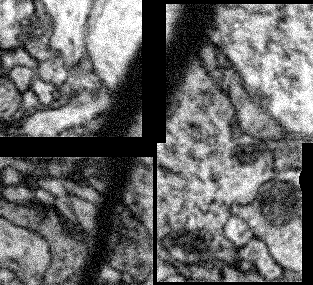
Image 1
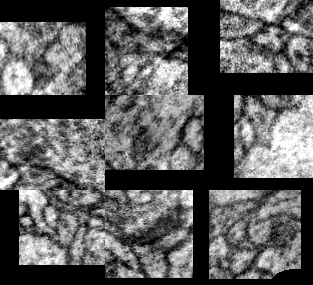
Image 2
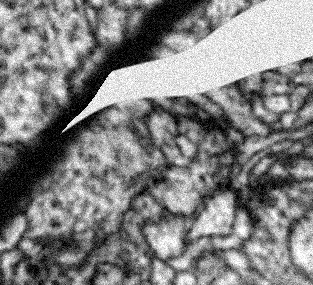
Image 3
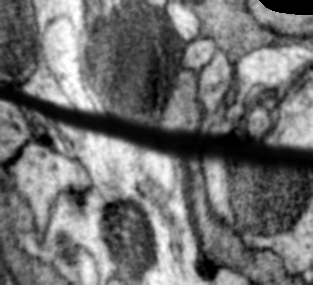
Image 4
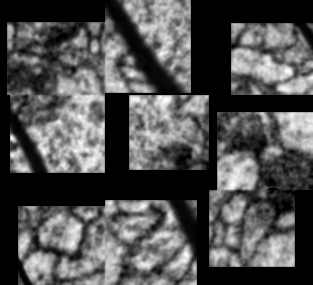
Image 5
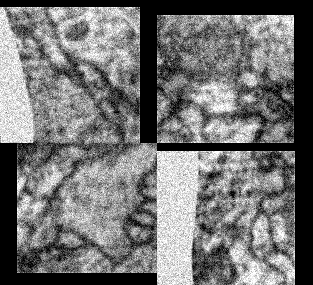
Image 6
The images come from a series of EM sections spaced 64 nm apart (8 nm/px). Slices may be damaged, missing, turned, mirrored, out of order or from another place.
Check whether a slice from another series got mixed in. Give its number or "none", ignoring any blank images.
4

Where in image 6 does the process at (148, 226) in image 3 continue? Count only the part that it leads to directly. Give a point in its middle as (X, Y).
(234, 134)

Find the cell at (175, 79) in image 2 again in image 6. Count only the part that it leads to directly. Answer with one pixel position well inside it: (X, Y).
(211, 175)

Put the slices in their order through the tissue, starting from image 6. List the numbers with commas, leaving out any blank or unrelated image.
6, 5, 2, 1, 3

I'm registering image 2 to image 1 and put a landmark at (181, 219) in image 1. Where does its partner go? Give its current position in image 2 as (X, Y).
(57, 145)

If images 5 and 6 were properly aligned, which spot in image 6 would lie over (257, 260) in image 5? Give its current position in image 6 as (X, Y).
(68, 195)

